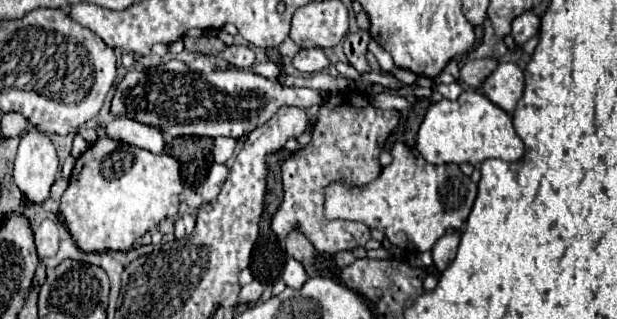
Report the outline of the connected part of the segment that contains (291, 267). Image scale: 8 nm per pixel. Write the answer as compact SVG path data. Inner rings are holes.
M289 259L285 269L283 269L283 281L287 283L287 287L293 287L293 289L301 289L303 283L307 281L307 273L303 269L303 265L295 259Z

